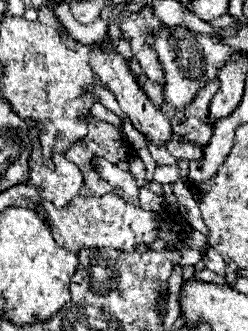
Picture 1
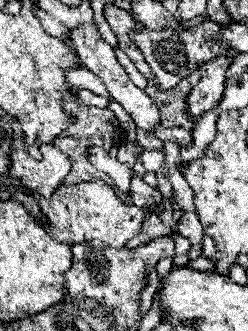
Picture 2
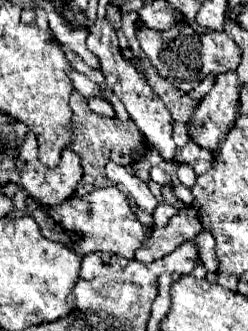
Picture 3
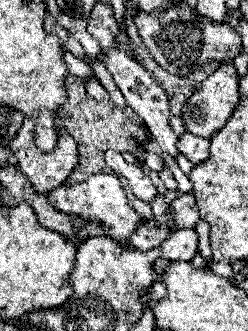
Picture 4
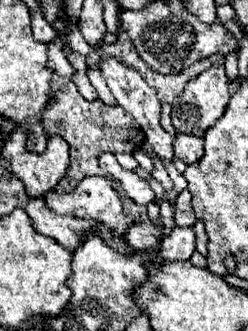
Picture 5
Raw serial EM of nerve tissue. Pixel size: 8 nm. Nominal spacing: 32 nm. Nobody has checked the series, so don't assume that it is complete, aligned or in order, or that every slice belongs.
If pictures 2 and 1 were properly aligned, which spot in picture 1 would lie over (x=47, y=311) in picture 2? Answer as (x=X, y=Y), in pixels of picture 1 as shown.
(x=54, y=316)

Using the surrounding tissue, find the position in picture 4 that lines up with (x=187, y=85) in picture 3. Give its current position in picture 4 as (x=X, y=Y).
(x=186, y=72)

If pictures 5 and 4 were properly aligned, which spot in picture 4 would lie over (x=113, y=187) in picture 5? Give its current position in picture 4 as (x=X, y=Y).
(x=118, y=186)

